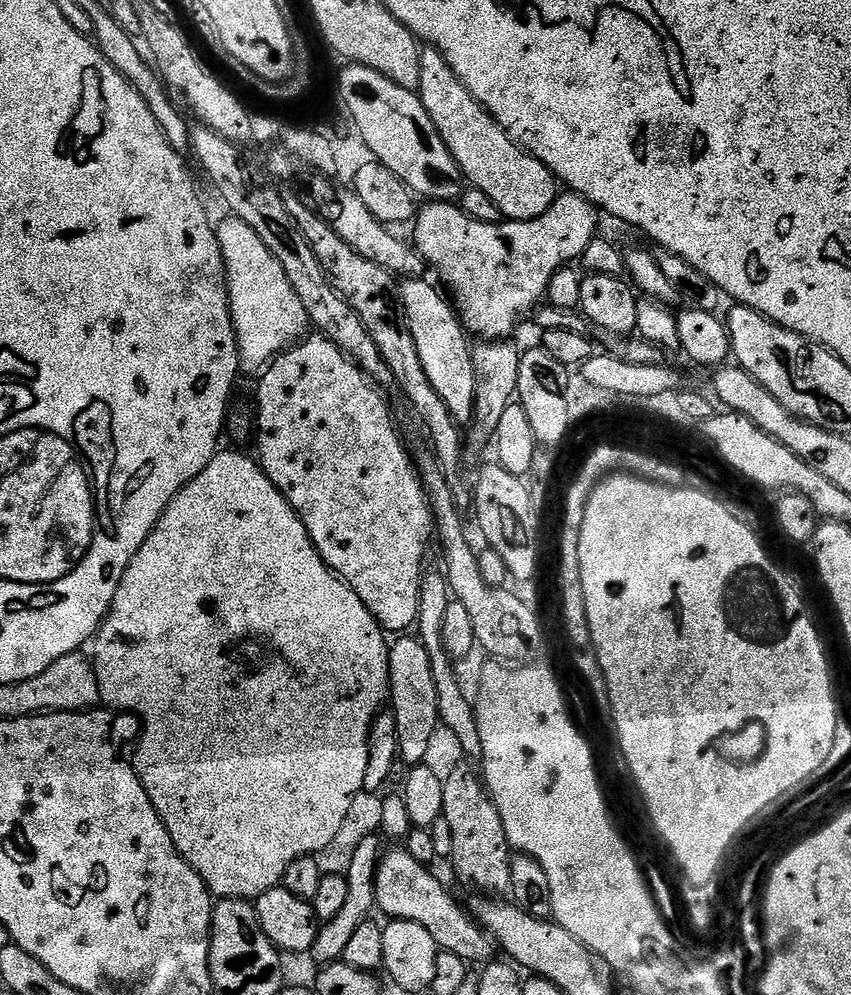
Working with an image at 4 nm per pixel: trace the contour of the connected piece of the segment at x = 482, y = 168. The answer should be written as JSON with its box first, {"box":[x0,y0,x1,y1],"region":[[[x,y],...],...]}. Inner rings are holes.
{"box":[420,47,558,220],"region":[[[421,47],[420,65],[420,101],[422,106],[426,106],[430,122],[434,122],[440,131],[442,142],[446,142],[465,181],[471,187],[486,193],[493,200],[494,206],[498,206],[501,217],[533,220],[546,214],[558,195],[558,181],[552,171],[508,137],[506,130],[502,130],[502,126],[496,124],[496,119],[469,94],[466,86],[462,86],[438,49]]]}

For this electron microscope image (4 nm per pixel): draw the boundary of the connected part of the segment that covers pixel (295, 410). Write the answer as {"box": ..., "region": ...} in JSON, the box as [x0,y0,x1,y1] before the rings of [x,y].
{"box":[254,334,434,634],"region":[[[319,334],[309,335],[292,345],[286,352],[281,352],[259,377],[260,385],[256,388],[256,412],[254,411],[254,441],[258,463],[264,473],[278,486],[278,490],[290,502],[290,506],[302,518],[307,526],[310,538],[318,550],[318,554],[326,562],[326,566],[340,579],[345,580],[362,598],[366,610],[370,610],[373,618],[379,622],[381,628],[388,634],[404,634],[411,629],[418,618],[420,605],[420,580],[424,577],[426,565],[424,555],[428,552],[428,543],[434,540],[434,521],[432,508],[428,505],[428,493],[424,490],[424,482],[420,479],[417,465],[412,464],[412,456],[392,421],[392,408],[383,391],[373,384],[372,379],[364,373],[334,342]]]}

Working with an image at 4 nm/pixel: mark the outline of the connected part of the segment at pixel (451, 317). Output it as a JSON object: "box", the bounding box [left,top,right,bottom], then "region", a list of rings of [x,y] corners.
{"box":[399,278,475,426],"region":[[[404,278],[399,281],[402,310],[406,310],[406,322],[410,322],[410,334],[414,334],[414,346],[418,346],[418,358],[430,377],[430,383],[434,390],[438,390],[442,402],[446,402],[446,410],[450,410],[456,423],[464,426],[471,421],[475,410],[473,345],[469,333],[460,323],[453,301],[435,283],[432,285],[424,279]]]}

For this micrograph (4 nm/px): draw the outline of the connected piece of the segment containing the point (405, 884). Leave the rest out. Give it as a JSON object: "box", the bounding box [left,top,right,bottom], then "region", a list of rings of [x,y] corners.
{"box":[376,846,498,966],"region":[[[396,846],[393,852],[385,851],[380,857],[380,865],[376,867],[376,908],[385,912],[385,917],[393,920],[405,920],[406,922],[418,922],[418,926],[423,926],[429,932],[430,938],[434,938],[437,948],[441,952],[458,954],[469,966],[487,965],[495,961],[498,956],[498,945],[467,911],[460,909],[460,904],[444,889],[444,884],[432,873],[433,869],[429,865],[418,862],[403,847]]]}

